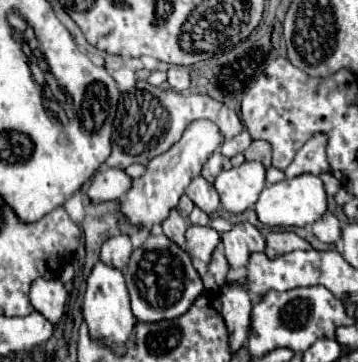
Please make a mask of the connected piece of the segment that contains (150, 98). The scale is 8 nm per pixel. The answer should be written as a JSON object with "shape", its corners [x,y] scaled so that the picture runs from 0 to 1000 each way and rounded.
{"shape":[[[383,227],[377,249],[344,260],[332,271],[321,359],[310,376],[316,420],[293,442],[293,453],[332,464],[332,470],[349,470],[355,459],[366,459],[377,448],[411,453],[433,431],[466,420],[506,381],[506,365],[522,354],[522,343],[534,343],[539,331],[561,331],[561,326],[595,331],[617,354],[617,370],[628,381],[651,381],[679,359],[662,309],[651,309],[645,298],[634,298],[628,287],[617,287],[584,265],[561,265],[561,260],[511,265],[483,249],[433,243],[416,227]]]}

